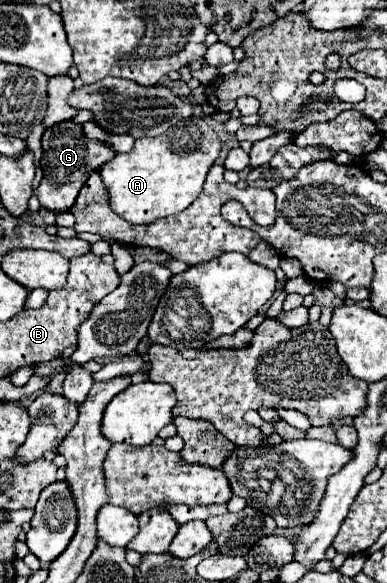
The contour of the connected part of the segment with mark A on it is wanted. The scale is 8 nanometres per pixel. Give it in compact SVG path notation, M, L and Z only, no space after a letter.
M191 118L189 122L179 122L177 126L169 128L169 132L165 132L157 138L135 140L135 146L131 152L115 154L113 160L103 164L99 170L103 184L109 192L111 210L131 224L151 224L159 218L167 218L167 216L175 216L175 214L183 212L199 196L205 176L207 176L209 168L213 166L213 162L217 160L219 152L221 152L221 142L219 142L217 134L213 132L213 128L207 122L203 122L199 118L195 118L195 120Z

